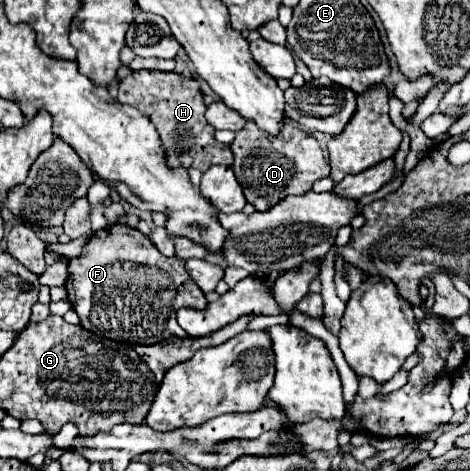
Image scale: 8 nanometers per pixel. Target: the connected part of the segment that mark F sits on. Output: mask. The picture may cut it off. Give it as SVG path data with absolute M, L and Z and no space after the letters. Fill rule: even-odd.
M124 223L96 231L82 253L70 259L68 271L70 277L64 287L68 301L80 317L80 325L112 341L154 345L162 339L184 337L186 331L178 327L176 311L180 307L206 307L204 293L192 283L184 269L184 259L176 255L164 257L144 233ZM138 307L146 311L146 315L152 315L152 319L138 319Z

